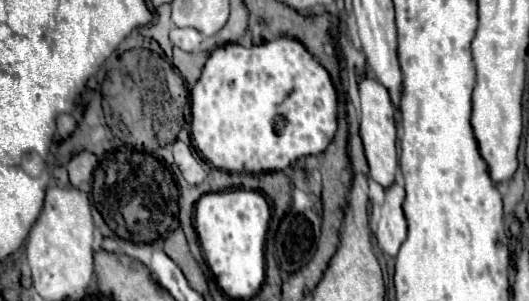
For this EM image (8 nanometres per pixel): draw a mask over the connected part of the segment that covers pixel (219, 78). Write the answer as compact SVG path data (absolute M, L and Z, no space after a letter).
M275 38L273 42L261 42L251 48L243 48L239 44L225 44L211 52L203 66L201 78L191 90L191 134L201 156L209 160L215 168L227 172L281 172L303 156L315 156L325 152L325 146L333 142L337 132L337 102L337 88L333 84L331 74L325 66L321 66L321 62L317 62L317 58L313 58L313 54L309 54L309 50L305 50L305 46L301 46L301 42L293 42L293 38Z

